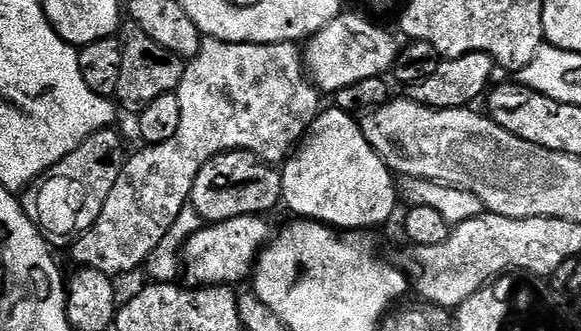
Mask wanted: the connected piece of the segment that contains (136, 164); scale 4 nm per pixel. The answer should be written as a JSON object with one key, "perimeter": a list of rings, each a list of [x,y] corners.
{"perimeter":[[[208,37],[201,43],[197,55],[184,64],[177,92],[181,103],[181,124],[177,127],[177,135],[169,139],[169,143],[140,148],[140,153],[132,157],[130,154],[124,160],[121,175],[117,183],[113,183],[113,191],[109,191],[101,215],[97,215],[97,223],[70,242],[71,257],[76,266],[101,271],[112,279],[119,279],[122,273],[131,273],[142,265],[144,268],[152,253],[166,239],[181,211],[188,208],[193,183],[209,159],[234,149],[244,149],[262,161],[282,163],[291,156],[313,119],[321,112],[321,94],[314,81],[308,78],[300,46],[294,41],[254,45],[225,43]]]}

